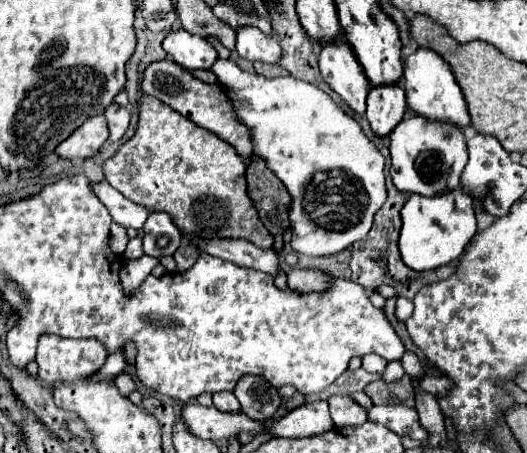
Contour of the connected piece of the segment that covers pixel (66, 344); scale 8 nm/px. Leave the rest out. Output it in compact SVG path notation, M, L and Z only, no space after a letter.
M41 335L35 361L37 361L37 379L51 385L57 379L77 379L89 373L95 373L107 359L107 347L99 339L61 339L59 335Z

